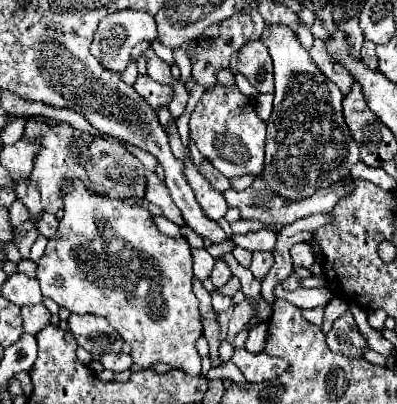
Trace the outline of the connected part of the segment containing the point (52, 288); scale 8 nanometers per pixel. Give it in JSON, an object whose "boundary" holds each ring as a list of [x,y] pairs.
{"boundary":[[[73,182],[73,186],[69,190],[65,188],[65,198],[63,200],[65,200],[65,208],[63,208],[65,210],[65,216],[59,222],[59,228],[57,228],[55,238],[51,238],[47,242],[45,254],[41,256],[39,266],[37,266],[37,278],[39,278],[39,284],[41,284],[43,296],[55,300],[59,306],[67,308],[69,312],[75,312],[75,314],[99,314],[99,316],[107,318],[107,322],[115,328],[115,332],[119,332],[119,336],[123,338],[123,342],[131,346],[131,358],[141,368],[151,368],[153,364],[169,364],[173,368],[179,368],[179,370],[187,372],[189,376],[197,376],[201,372],[201,356],[199,356],[199,352],[195,348],[195,342],[203,334],[203,324],[201,324],[199,310],[197,310],[197,302],[195,302],[195,294],[193,294],[193,288],[191,288],[191,278],[193,278],[191,264],[193,264],[193,258],[191,258],[189,244],[185,240],[177,240],[177,238],[169,238],[169,236],[161,234],[157,230],[157,226],[151,222],[151,214],[145,208],[129,206],[127,202],[113,200],[109,196],[91,194],[83,186],[83,182]]]}

